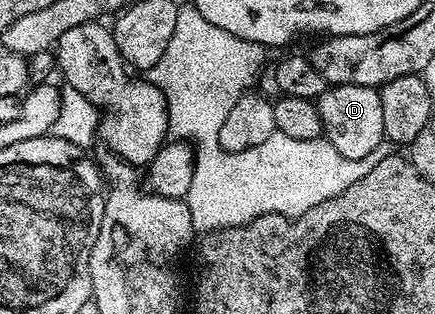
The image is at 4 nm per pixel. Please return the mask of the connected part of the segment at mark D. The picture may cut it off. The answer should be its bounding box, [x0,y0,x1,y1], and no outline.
[314,84,385,160]

